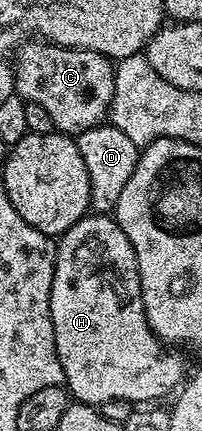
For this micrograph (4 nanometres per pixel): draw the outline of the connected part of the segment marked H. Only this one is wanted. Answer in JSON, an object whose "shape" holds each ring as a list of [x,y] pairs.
{"shape":[[[86,215],[59,237],[54,282],[50,290],[50,314],[54,342],[64,371],[64,384],[73,401],[93,406],[114,398],[160,402],[163,396],[171,397],[183,385],[186,379],[184,360],[176,352],[167,352],[160,337],[148,325],[132,243],[111,215]]]}

